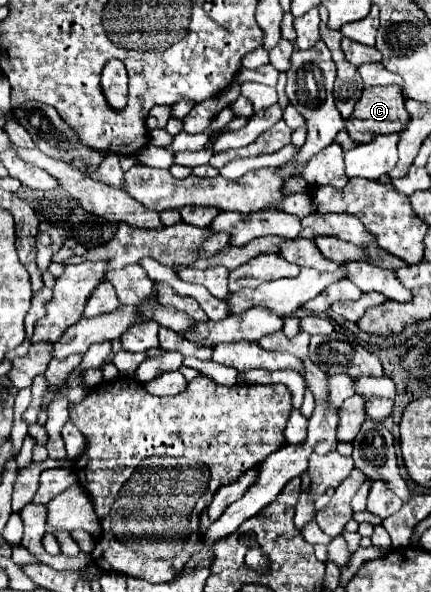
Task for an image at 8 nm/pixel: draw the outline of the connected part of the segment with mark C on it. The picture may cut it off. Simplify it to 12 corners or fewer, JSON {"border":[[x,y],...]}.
{"border":[[397,85],[367,87],[345,129],[357,143],[409,123]]}

